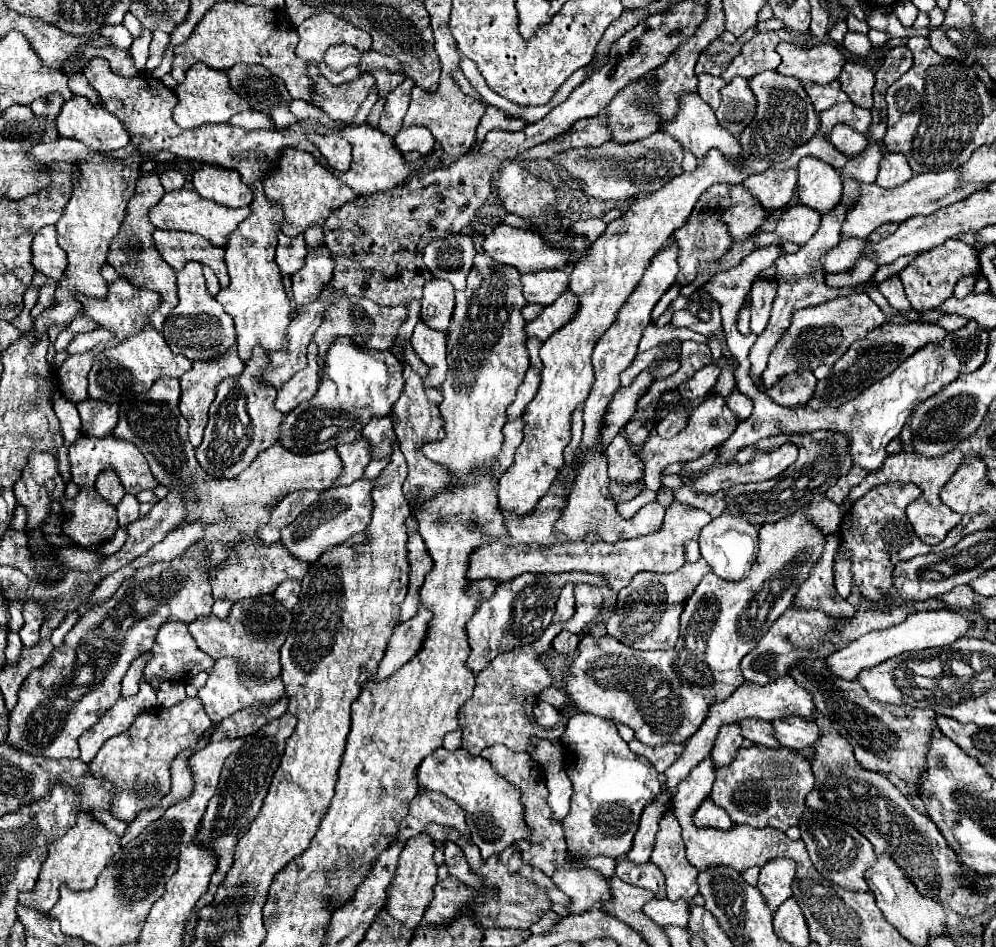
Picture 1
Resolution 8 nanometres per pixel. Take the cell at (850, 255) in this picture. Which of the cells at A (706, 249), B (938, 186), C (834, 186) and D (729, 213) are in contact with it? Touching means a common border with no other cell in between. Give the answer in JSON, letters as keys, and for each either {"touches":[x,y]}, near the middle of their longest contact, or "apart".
{"A":"apart","B":{"touches":[853,239]},"C":"apart","D":"apart"}

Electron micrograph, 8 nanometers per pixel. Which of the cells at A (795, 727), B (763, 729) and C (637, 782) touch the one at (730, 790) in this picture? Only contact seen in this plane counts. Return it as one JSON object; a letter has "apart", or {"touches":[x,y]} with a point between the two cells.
{"A":{"touches":[791,748]},"B":{"touches":[766,745]},"C":"apart"}

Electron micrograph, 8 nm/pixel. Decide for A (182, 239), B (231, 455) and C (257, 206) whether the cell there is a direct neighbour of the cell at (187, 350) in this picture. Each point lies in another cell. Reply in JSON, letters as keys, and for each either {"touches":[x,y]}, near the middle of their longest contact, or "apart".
{"A":{"touches":[186,263]},"B":"apart","C":{"touches":[231,318]}}

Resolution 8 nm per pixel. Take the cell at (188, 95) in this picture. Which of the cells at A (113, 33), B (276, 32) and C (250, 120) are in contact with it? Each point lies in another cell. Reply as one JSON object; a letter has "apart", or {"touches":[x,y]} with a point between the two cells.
{"A":"apart","B":{"touches":[202,63]},"C":{"touches":[238,112]}}

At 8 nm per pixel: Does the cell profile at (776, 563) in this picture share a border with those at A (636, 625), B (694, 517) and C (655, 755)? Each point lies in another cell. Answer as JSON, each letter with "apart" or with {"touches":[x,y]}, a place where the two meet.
{"A":{"touches":[678,626]},"B":"apart","C":{"touches":[657,745]}}

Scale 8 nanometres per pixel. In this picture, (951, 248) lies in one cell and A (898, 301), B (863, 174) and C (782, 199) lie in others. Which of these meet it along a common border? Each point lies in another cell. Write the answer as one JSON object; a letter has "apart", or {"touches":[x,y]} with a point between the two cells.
{"A":{"touches":[904,290]},"B":"apart","C":"apart"}

